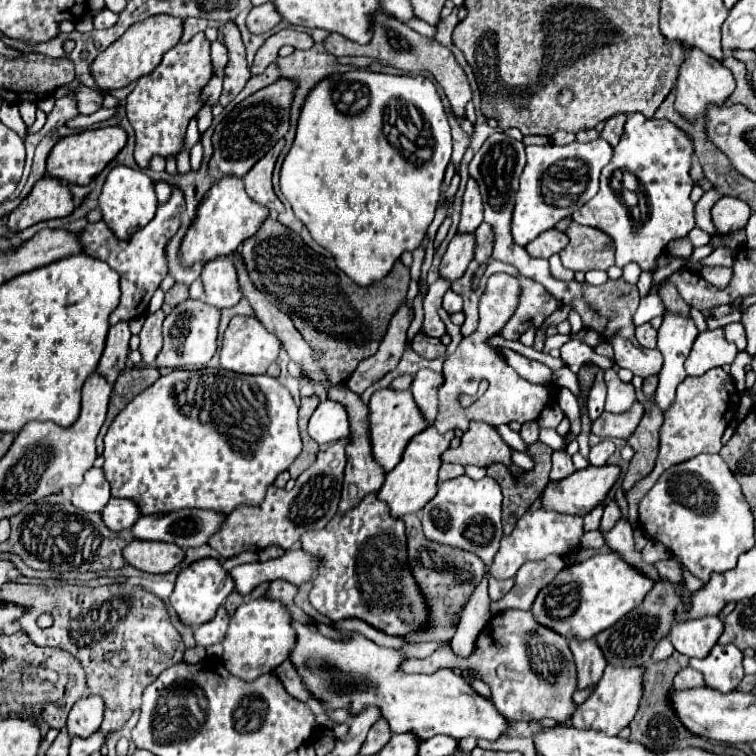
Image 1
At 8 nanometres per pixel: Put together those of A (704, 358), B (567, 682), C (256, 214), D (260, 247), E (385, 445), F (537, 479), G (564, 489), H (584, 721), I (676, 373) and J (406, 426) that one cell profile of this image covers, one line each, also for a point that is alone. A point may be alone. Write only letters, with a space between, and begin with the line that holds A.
A
B
C
D
E J
F
G
H
I

